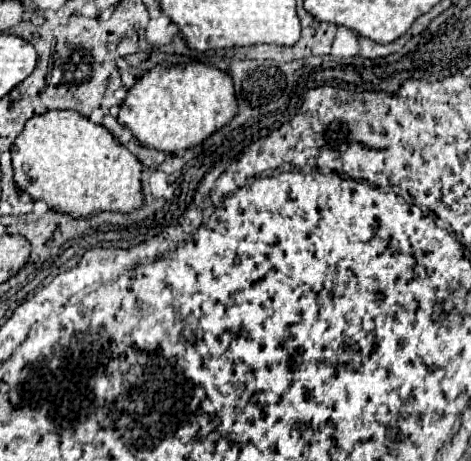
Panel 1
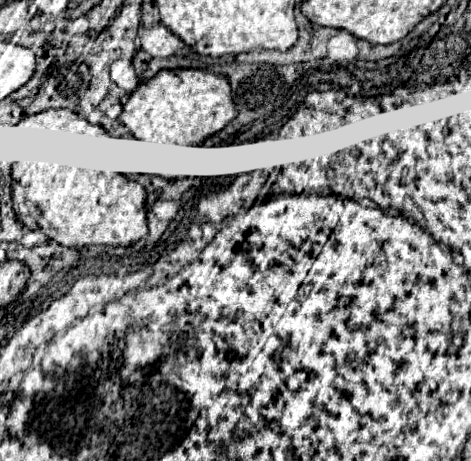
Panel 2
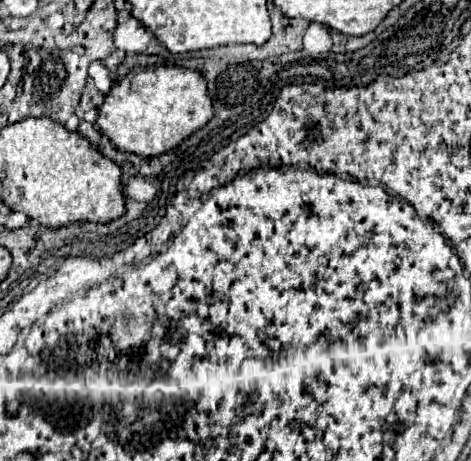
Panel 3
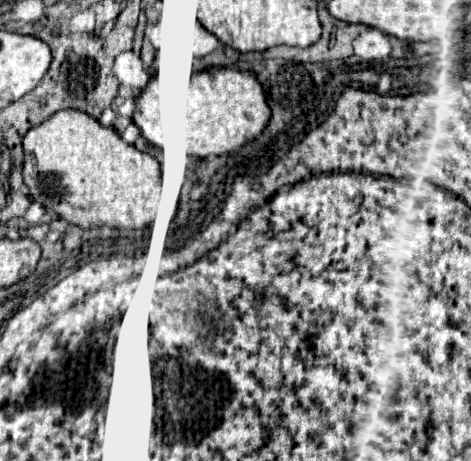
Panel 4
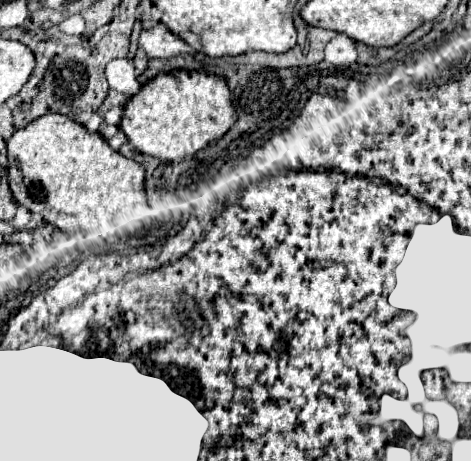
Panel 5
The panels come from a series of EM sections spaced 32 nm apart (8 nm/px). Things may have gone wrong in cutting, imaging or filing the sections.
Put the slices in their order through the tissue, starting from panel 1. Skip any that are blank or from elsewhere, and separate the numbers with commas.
1, 3, 2, 5, 4

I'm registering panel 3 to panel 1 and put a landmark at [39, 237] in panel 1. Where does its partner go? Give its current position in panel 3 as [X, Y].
[19, 245]

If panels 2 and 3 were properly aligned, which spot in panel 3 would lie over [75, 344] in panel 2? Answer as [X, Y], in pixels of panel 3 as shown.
[60, 327]

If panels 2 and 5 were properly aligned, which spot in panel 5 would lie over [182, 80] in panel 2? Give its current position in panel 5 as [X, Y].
[180, 81]

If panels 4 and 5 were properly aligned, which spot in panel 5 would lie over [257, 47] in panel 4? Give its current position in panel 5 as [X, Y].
[230, 53]

